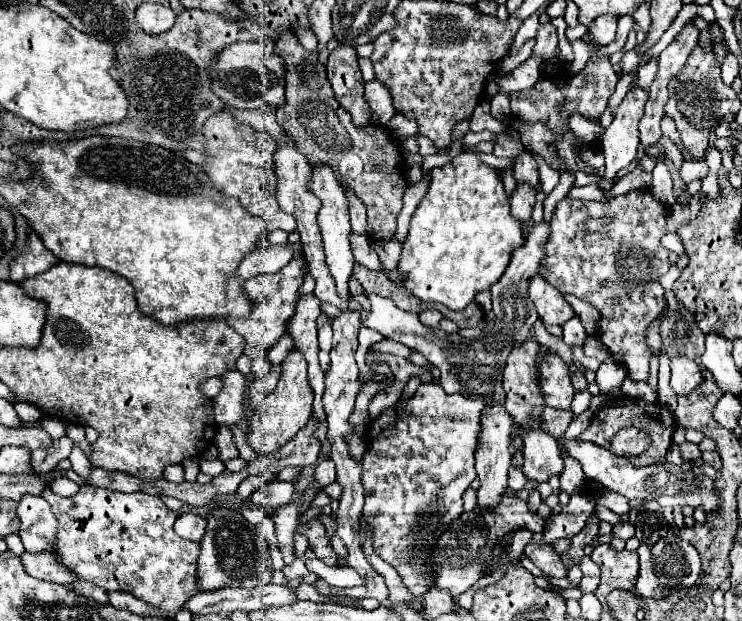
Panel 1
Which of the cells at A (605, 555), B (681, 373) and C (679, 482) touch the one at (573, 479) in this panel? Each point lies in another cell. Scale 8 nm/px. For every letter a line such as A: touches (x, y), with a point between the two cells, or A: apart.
A: apart
B: apart
C: touches (576, 460)

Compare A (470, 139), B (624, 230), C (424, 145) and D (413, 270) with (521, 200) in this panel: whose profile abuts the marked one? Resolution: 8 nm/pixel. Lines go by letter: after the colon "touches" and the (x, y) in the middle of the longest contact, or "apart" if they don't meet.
A: apart
B: apart
C: apart
D: touches (512, 215)

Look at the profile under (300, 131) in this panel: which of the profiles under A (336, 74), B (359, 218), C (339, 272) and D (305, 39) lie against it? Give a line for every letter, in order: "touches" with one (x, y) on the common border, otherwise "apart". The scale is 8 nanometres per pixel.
A: touches (339, 102)
B: touches (363, 205)
C: touches (333, 171)
D: touches (302, 45)

